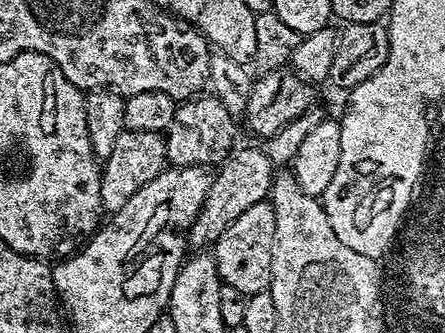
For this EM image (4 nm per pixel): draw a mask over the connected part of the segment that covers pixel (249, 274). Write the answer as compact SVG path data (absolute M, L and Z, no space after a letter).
M256 203L251 205L251 209L235 217L235 221L231 221L227 229L223 229L211 251L217 261L217 272L222 283L239 289L239 293L247 297L260 291L268 291L271 283L271 249L274 241L275 213L272 203Z

